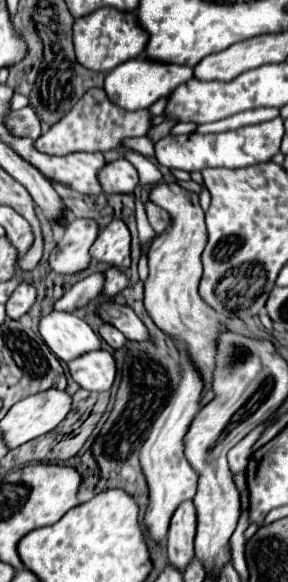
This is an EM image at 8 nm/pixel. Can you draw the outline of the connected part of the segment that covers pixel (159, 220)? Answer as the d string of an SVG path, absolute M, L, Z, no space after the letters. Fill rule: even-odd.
M147 201L145 207L147 207L147 217L149 217L151 227L155 229L157 235L161 235L161 233L171 225L171 215L167 215L167 211L163 211L161 207L157 207L157 205L151 203L151 201Z

